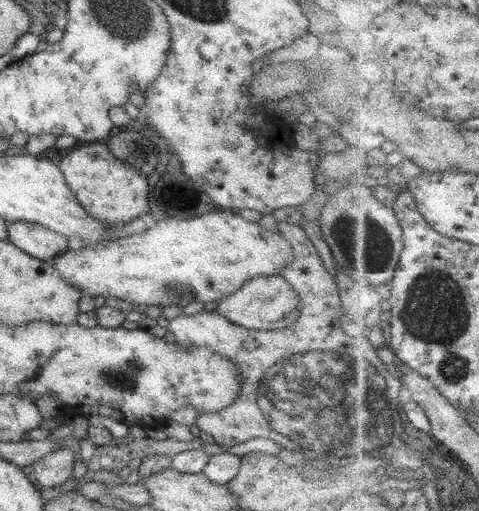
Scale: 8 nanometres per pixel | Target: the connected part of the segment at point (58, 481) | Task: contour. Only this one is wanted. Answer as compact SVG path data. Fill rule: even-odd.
M58 449L31 464L33 473L30 476L38 489L54 488L71 479L74 454L71 450Z

